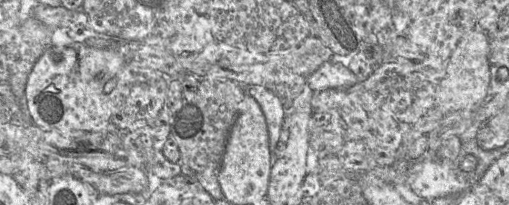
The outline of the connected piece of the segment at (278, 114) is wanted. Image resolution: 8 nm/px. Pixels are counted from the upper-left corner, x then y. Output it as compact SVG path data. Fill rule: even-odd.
M252 85L245 88L247 95L257 101L265 117L268 128L269 150L274 162L277 159L275 149L286 117L286 108L283 101L267 87Z

